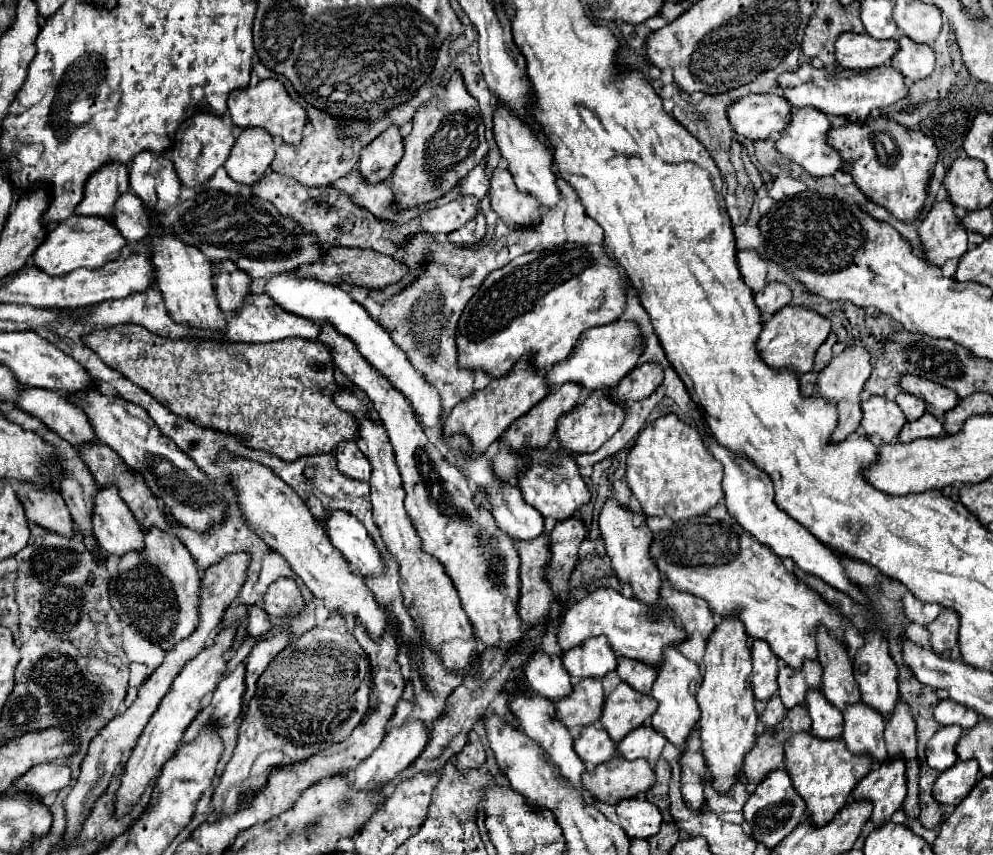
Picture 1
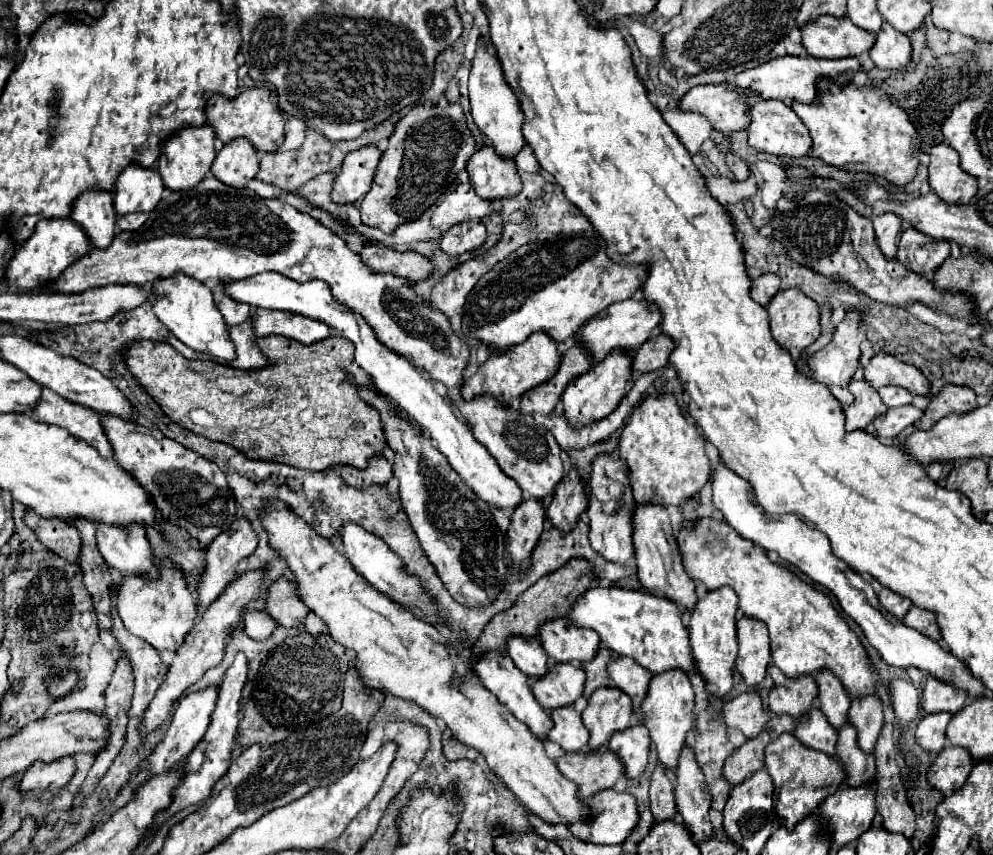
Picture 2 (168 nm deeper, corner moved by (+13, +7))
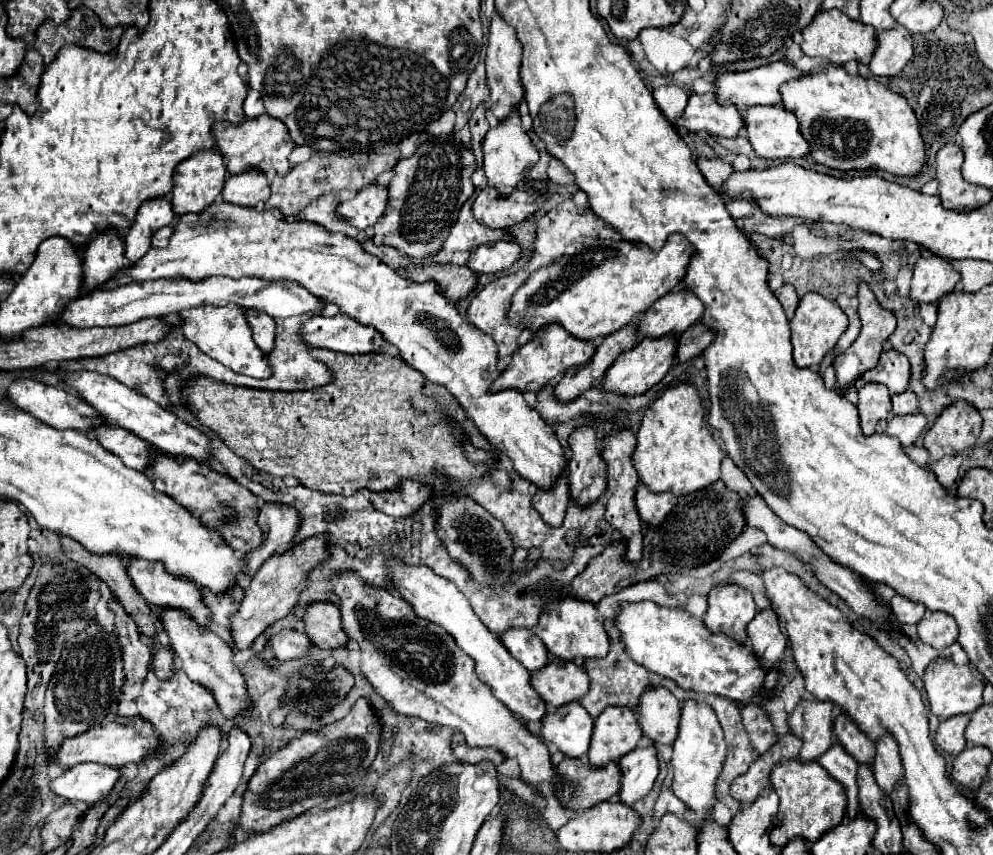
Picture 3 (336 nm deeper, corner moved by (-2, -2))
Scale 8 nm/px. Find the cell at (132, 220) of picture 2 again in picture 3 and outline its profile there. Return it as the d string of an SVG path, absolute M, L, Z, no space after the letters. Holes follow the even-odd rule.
M161 227L159 231L155 231L155 235L151 237L151 245L153 247L165 247L167 241L169 241L169 235L171 235L171 227Z

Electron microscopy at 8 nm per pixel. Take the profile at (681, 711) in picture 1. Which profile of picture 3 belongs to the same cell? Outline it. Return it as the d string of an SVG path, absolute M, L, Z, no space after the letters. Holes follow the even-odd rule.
M687 699L681 709L679 735L673 743L673 757L671 757L671 767L675 771L673 791L689 809L697 813L699 823L703 823L713 811L715 781L721 773L725 753L727 753L727 747L723 741L723 729L719 727L715 711L711 711L711 707L707 707L705 703Z

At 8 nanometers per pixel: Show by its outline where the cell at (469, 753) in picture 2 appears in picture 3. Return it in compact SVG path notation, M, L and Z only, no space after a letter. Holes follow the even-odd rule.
M461 733L453 735L453 753L461 763L479 763L479 761L491 761L495 767L505 761L505 757L495 749L473 749L465 743Z

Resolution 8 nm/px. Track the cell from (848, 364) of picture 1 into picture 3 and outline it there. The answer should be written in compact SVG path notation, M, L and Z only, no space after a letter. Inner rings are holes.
M865 283L859 285L859 293L857 293L857 299L859 299L859 307L857 311L851 307L851 299L845 297L845 295L839 295L837 297L837 305L849 315L849 327L845 331L845 335L839 339L837 343L837 355L835 361L833 361L833 367L835 367L835 373L837 373L837 389L839 393L845 393L847 389L851 389L855 385L855 381L865 373L869 371L871 367L877 365L879 361L879 355L881 355L881 347L883 347L883 341L895 331L895 315L883 307L879 307L875 295L869 291L869 287ZM859 313L859 317L857 317ZM861 319L861 323L859 323ZM861 329L861 333L859 333ZM859 335L859 337L857 337ZM853 343L853 345L851 345ZM851 345L851 347L849 347ZM849 347L849 349L847 349ZM847 349L847 351L845 351ZM845 351L845 353L843 353Z

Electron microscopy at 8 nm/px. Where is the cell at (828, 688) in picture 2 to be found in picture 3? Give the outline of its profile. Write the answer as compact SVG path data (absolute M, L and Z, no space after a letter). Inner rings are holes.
M837 711L833 723L835 737L845 747L845 751L851 753L857 759L857 763L871 765L875 757L875 743L843 711Z

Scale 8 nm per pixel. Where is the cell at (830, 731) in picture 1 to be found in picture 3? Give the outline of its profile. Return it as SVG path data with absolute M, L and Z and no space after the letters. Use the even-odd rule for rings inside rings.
M833 743L831 751L827 751L827 755L823 755L823 759L819 759L819 765L823 765L827 769L827 773L837 779L845 789L847 789L847 817L853 819L859 813L859 805L857 805L857 763L855 759L851 759L851 755L847 755L847 751L843 751L841 743Z

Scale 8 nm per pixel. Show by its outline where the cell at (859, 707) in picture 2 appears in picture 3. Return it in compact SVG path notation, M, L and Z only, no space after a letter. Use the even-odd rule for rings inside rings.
M883 735L877 741L877 755L873 763L873 775L885 793L891 793L899 777L903 777L903 765L899 759L899 745L891 735Z

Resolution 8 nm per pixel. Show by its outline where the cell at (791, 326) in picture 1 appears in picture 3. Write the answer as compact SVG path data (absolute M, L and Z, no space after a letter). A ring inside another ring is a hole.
M807 293L795 311L795 317L789 321L791 325L791 343L793 343L793 359L797 367L809 367L817 369L823 355L831 351L843 331L847 329L847 315L839 309L835 301L829 301L821 297L819 293Z

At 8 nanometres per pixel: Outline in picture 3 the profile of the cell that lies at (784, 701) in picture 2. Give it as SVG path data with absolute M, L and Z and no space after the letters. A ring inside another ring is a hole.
M799 701L787 719L793 735L803 739L801 761L815 761L833 743L833 703L831 701Z

